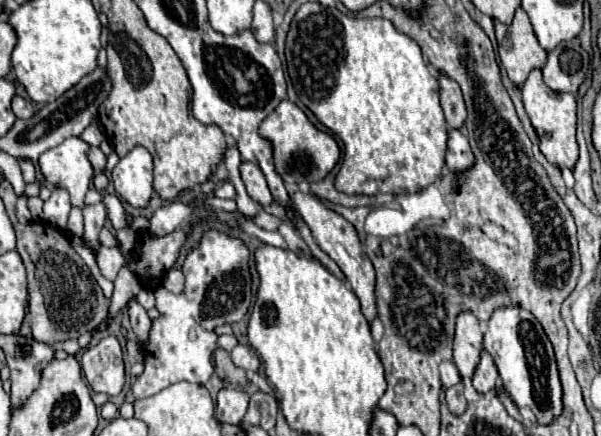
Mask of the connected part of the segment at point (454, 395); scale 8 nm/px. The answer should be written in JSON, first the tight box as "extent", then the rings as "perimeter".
{"extent":[446,383,468,415],"perimeter":[[[456,383],[454,387],[446,389],[446,405],[448,405],[448,409],[450,409],[454,415],[464,413],[464,409],[468,407],[468,403],[466,403],[466,399],[464,399],[464,387],[462,387],[462,383]]]}

